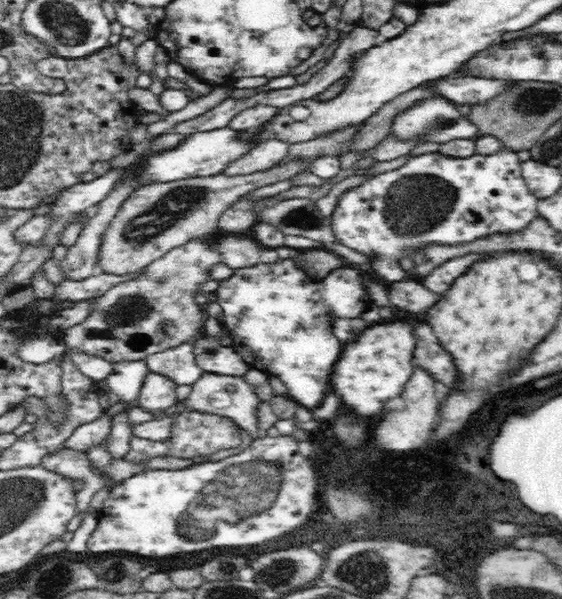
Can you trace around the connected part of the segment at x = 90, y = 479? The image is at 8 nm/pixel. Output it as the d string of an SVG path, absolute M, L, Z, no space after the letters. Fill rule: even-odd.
M59 447L57 450L46 452L40 464L49 470L71 476L73 479L84 480L82 490L77 492L76 514L83 513L88 508L93 492L110 486L107 476L98 473L82 451Z

